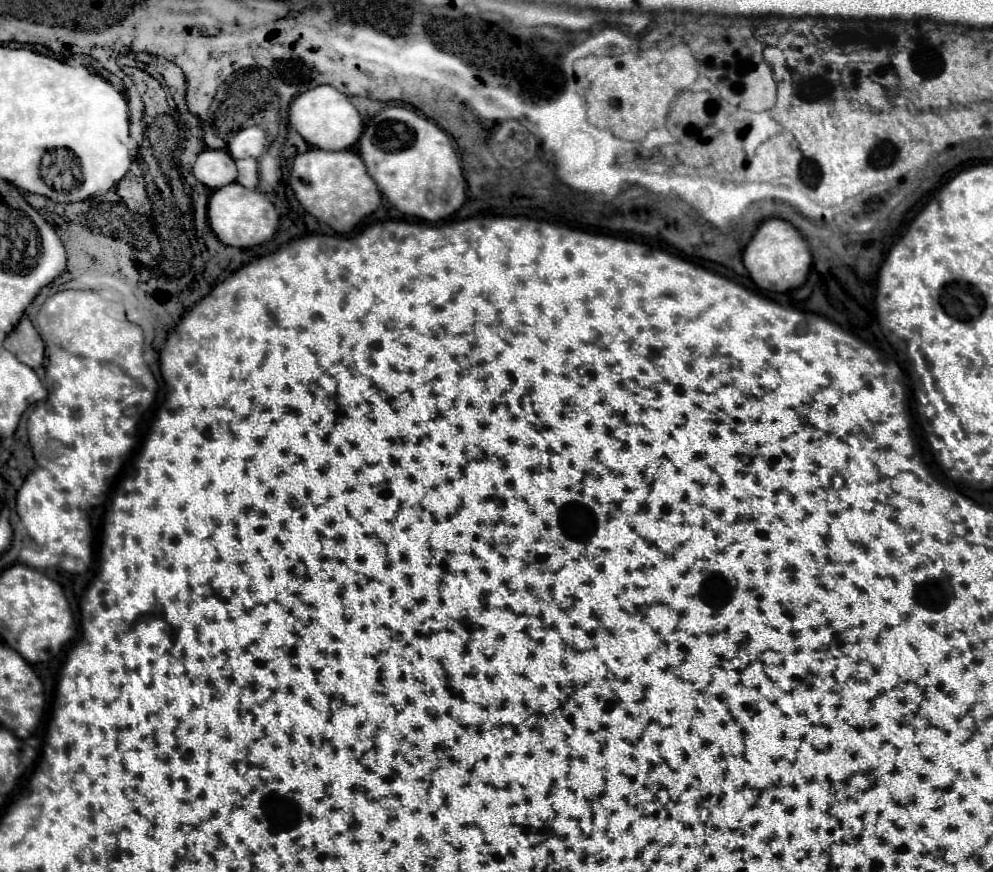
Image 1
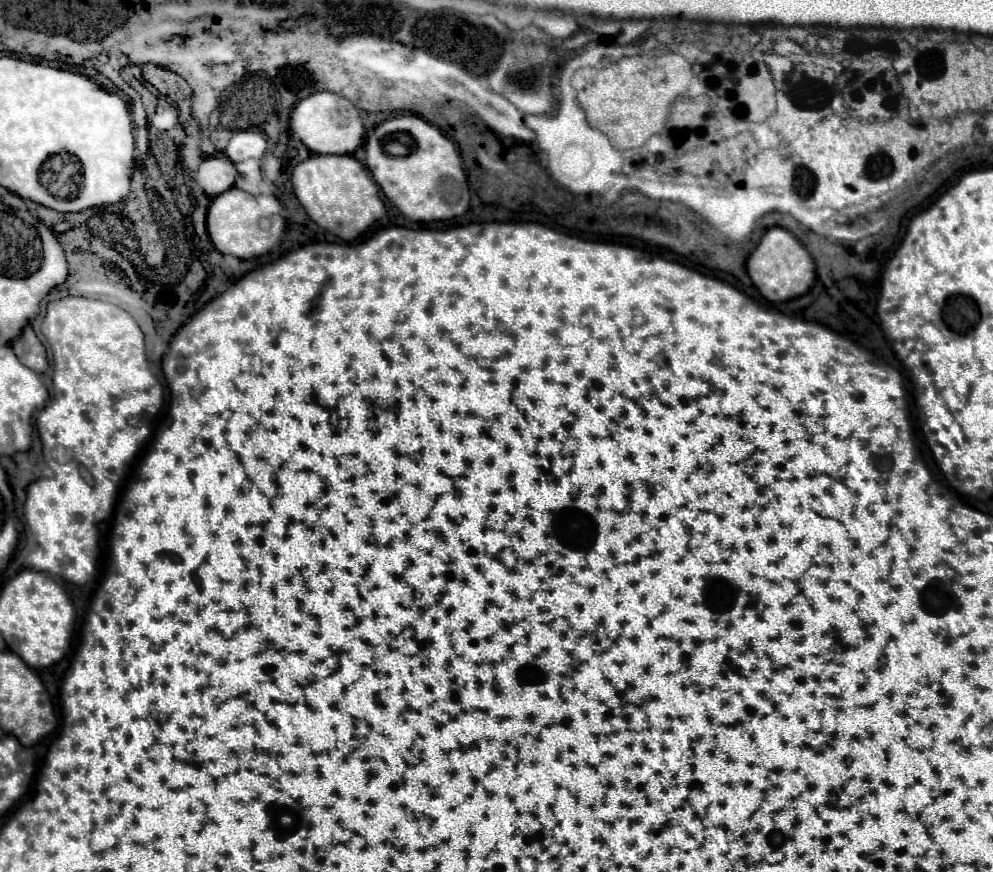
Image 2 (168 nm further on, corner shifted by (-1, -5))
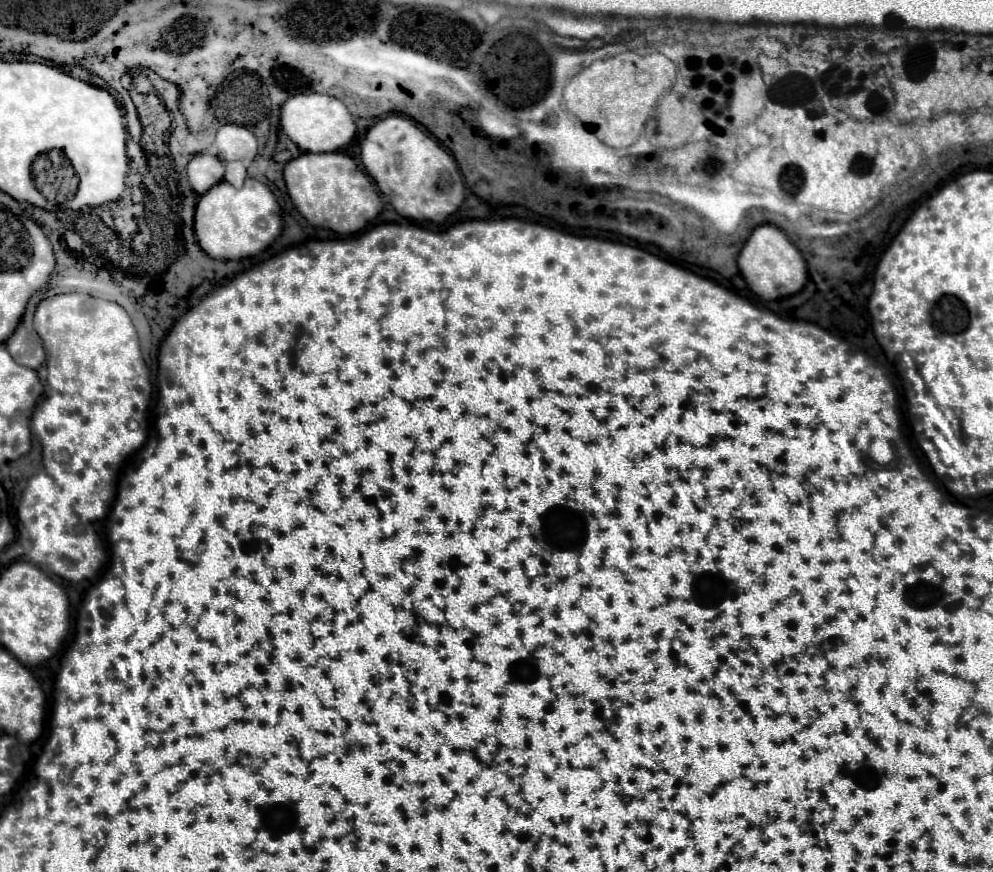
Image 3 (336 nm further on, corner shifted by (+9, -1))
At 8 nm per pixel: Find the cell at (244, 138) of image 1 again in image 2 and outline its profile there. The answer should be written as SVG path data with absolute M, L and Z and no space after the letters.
M238 131L230 139L224 155L232 163L242 163L246 159L260 159L266 151L266 139L256 131Z

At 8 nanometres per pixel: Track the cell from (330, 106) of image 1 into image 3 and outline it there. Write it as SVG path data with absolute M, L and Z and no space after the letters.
M308 93L308 95L294 95L282 105L280 113L280 127L282 131L302 149L308 153L326 153L326 151L340 151L346 147L356 133L354 119L346 105L328 95Z

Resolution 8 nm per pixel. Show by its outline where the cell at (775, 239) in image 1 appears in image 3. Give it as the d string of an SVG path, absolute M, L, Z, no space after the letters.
M758 225L752 231L738 255L738 269L746 279L748 287L766 301L798 293L808 279L808 269L802 253L790 243L786 233L774 225Z

